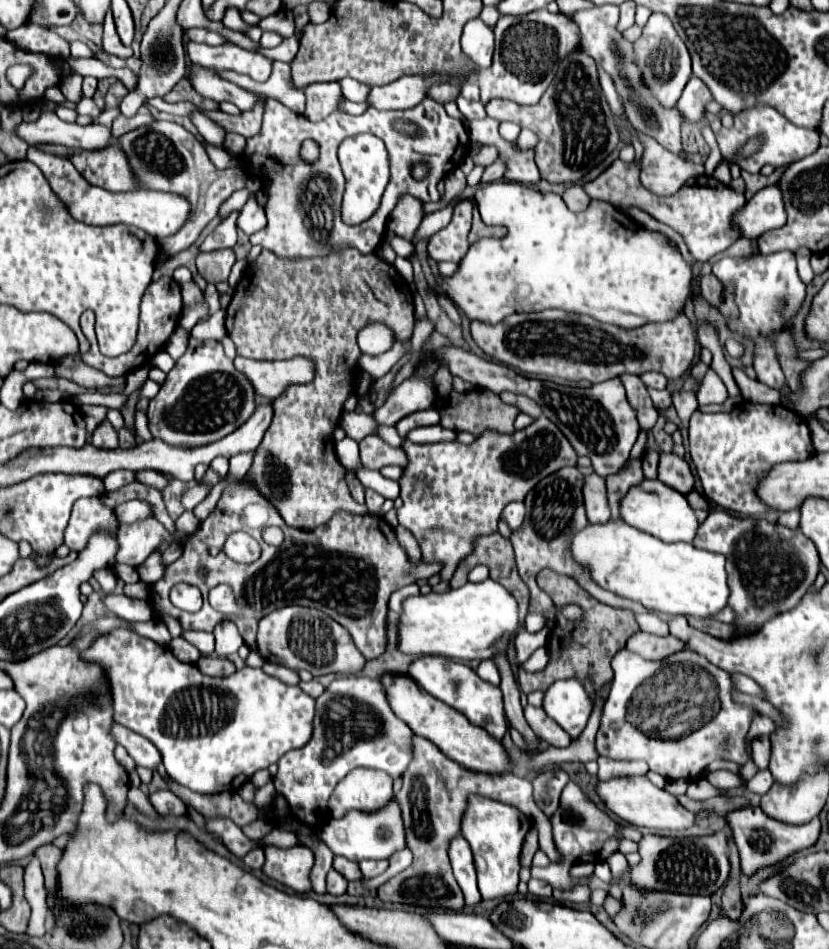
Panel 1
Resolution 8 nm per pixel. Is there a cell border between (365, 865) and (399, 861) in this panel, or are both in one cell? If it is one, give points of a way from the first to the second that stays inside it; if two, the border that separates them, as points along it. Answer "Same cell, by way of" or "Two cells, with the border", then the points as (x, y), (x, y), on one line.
Two cells, with the border (364, 879), (373, 879), (383, 874), (389, 867), (389, 862), (387, 859)

